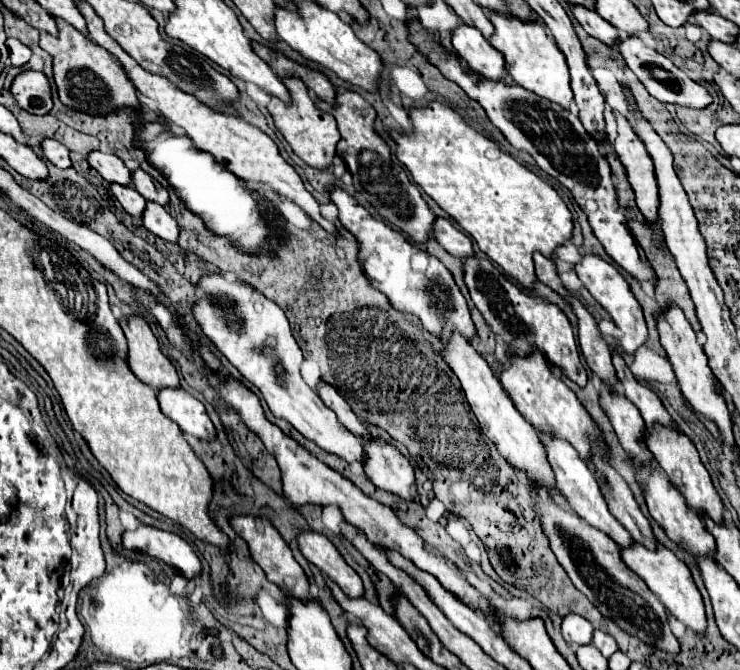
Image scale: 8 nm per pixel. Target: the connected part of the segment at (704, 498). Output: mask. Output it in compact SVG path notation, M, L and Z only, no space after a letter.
M655 425L653 429L647 431L647 445L653 453L653 457L657 459L657 463L661 465L661 469L669 475L671 485L685 497L685 503L695 511L695 513L703 513L709 519L713 519L715 523L723 521L723 501L719 497L719 493L715 491L713 483L711 483L711 475L709 471L703 467L699 453L695 449L695 445L689 441L689 437L685 437L679 431L671 431L665 429L661 425Z

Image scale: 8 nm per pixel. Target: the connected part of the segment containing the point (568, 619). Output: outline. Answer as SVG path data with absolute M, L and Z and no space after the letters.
M569 613L569 615L563 617L561 633L563 633L565 641L573 641L577 645L585 645L585 643L591 643L593 627L585 617L581 617L577 613Z

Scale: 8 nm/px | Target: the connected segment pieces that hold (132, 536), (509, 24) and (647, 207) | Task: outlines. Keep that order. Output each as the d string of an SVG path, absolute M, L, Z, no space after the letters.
M139 523L137 529L123 533L121 543L125 549L147 553L155 559L165 561L167 565L181 571L185 577L197 577L201 571L201 563L189 543L185 543L171 531Z
M489 11L489 19L495 25L495 33L489 41L495 49L503 53L505 67L509 75L513 77L513 81L525 87L527 91L543 99L549 99L561 105L563 109L569 109L573 101L573 93L569 87L569 69L565 65L565 55L557 49L555 41L545 31L545 27L533 25L533 23L521 23L517 21L517 17L505 17L505 15L491 13L491 11Z
M613 111L613 115L619 125L619 129L617 129L619 135L613 143L615 153L627 169L627 177L635 189L637 207L647 217L647 221L653 223L653 221L657 221L657 181L655 181L655 173L653 173L653 161L651 161L643 141L631 129L627 117L621 115L619 111Z

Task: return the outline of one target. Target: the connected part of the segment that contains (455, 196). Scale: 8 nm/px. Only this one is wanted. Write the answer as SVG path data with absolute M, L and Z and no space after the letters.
M433 101L423 109L411 109L409 117L413 119L413 135L391 131L391 137L397 141L397 159L411 171L413 181L445 211L449 213L459 227L473 237L483 253L489 255L507 275L511 275L523 289L533 291L537 283L533 253L541 251L547 259L553 259L557 247L573 239L573 215L557 195L553 187L541 181L527 167L517 163L511 155L503 153L495 141L483 137L447 105Z

